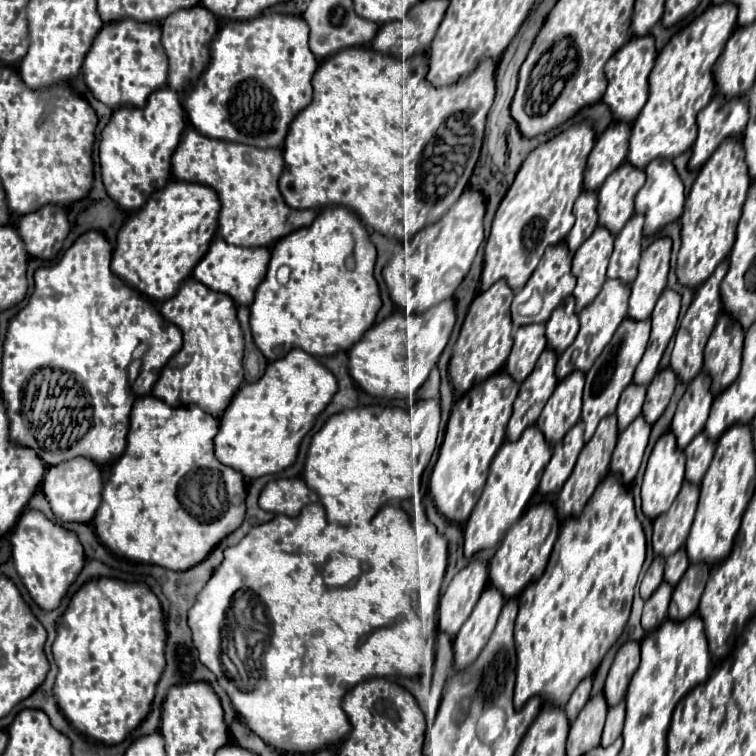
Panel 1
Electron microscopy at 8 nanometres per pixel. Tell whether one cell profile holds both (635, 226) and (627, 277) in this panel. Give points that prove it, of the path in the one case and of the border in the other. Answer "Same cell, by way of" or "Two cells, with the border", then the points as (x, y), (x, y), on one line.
Same cell, by way of (635, 241), (624, 273)

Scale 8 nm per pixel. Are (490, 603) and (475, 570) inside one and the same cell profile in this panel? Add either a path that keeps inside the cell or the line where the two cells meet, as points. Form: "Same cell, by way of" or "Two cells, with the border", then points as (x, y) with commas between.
Two cells, with the border (453, 638), (459, 633), (468, 617), (471, 616), (484, 589), (489, 585)

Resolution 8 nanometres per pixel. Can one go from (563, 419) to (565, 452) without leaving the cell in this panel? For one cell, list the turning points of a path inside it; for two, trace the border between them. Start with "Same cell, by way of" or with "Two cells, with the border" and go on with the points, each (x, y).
Two cells, with the border (553, 446), (555, 444), (559, 444), (559, 442), (564, 438), (564, 435), (566, 435), (566, 433), (579, 420), (581, 420)

